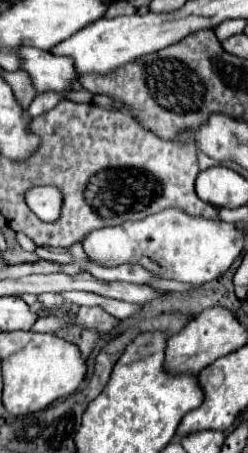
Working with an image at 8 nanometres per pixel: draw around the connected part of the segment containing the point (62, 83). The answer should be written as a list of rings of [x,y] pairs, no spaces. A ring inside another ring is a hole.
[[[20,48],[18,56],[24,60],[22,70],[26,70],[38,92],[70,90],[70,80],[78,78],[70,58],[54,56],[40,48]]]

